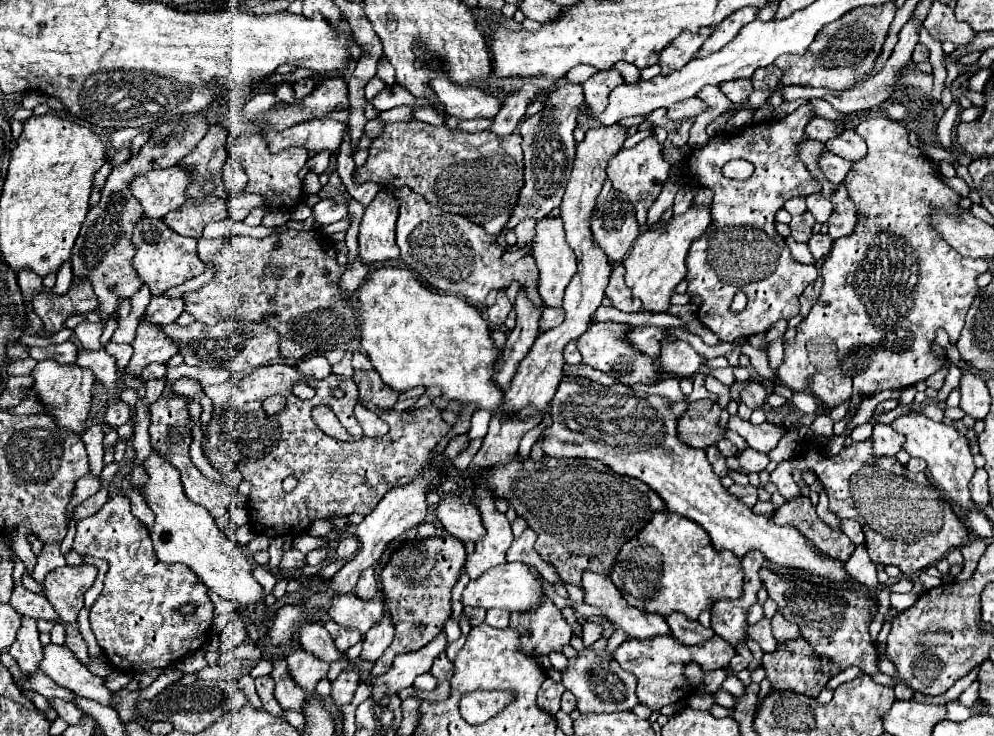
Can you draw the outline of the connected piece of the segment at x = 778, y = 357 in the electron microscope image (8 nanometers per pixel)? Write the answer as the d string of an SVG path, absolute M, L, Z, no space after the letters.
M784 337L778 338L771 342L768 348L768 362L773 370L776 370L782 364L784 356L784 342Z

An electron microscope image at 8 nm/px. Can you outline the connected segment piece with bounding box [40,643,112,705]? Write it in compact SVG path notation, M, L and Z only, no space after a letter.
M48 643L44 647L44 657L40 669L58 685L74 691L76 695L94 699L102 705L110 705L112 691L104 687L104 679L92 675L86 665L82 665L66 645Z

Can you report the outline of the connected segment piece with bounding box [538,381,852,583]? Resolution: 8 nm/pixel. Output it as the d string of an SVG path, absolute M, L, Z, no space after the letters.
M562 381L550 407L552 425L548 425L538 439L542 441L542 453L546 457L598 459L614 473L650 485L650 489L662 497L668 511L680 513L704 527L718 551L732 551L738 559L758 551L764 559L780 567L798 569L804 575L816 575L832 583L850 581L852 575L846 573L844 561L816 553L798 529L792 525L780 527L772 519L754 513L722 487L704 449L690 449L676 437L676 421L686 411L686 405L688 401L678 401L668 407L666 399L662 399L660 407L654 407L632 391L632 387L620 383L604 387L596 381Z

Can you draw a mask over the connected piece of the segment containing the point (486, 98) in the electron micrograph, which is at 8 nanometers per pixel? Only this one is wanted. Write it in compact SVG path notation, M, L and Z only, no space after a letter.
M434 75L426 83L434 91L438 103L444 107L448 117L456 119L492 119L496 117L502 101L478 89L478 85L458 85L452 83L446 75Z

